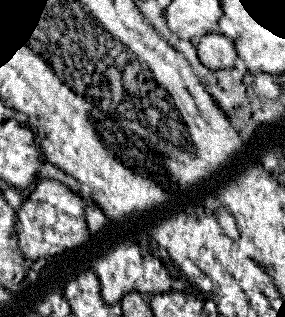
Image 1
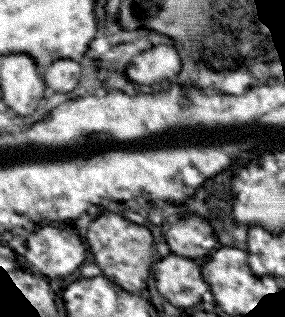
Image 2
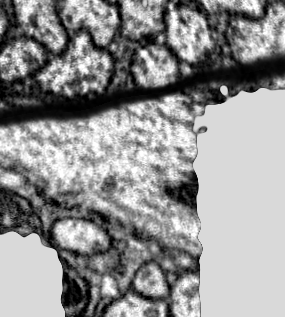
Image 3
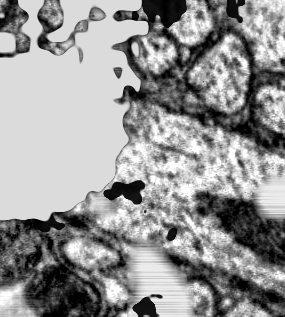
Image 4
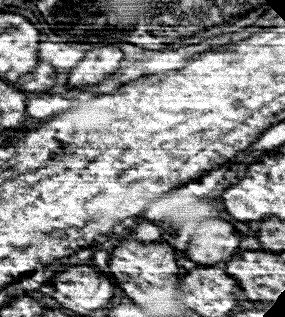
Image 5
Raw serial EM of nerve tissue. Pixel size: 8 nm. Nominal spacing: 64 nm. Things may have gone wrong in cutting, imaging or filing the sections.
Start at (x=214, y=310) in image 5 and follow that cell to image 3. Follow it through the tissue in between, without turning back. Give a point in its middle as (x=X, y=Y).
(x=188, y=33)

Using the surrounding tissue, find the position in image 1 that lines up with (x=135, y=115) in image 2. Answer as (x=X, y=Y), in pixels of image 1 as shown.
(x=218, y=145)

